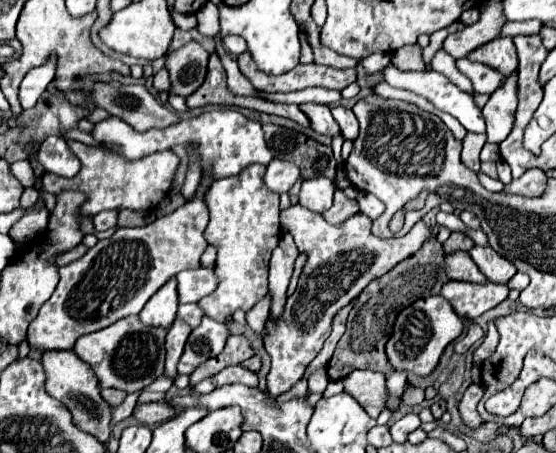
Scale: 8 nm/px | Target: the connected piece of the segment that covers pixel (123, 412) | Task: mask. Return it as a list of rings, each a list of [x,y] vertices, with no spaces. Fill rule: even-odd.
[[[131,393],[131,395],[125,397],[125,401],[123,401],[121,405],[113,407],[113,419],[111,419],[111,421],[113,421],[113,423],[119,423],[119,421],[131,417],[131,413],[133,413],[133,409],[135,409],[135,403],[137,403],[139,395],[141,395],[141,393]]]

